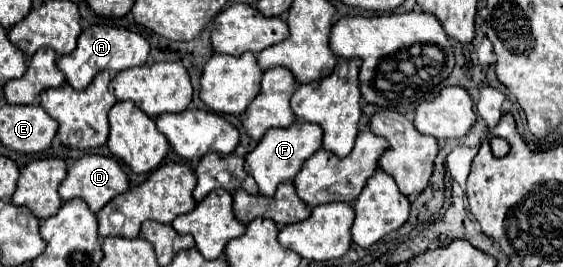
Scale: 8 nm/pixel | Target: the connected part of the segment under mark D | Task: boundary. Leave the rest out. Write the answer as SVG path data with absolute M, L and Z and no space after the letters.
M84 155L80 157L70 169L66 179L60 185L60 197L62 201L70 201L74 197L82 197L88 207L98 213L106 203L110 203L116 195L124 193L128 189L128 175L124 173L122 165L114 157L104 157L104 155Z

